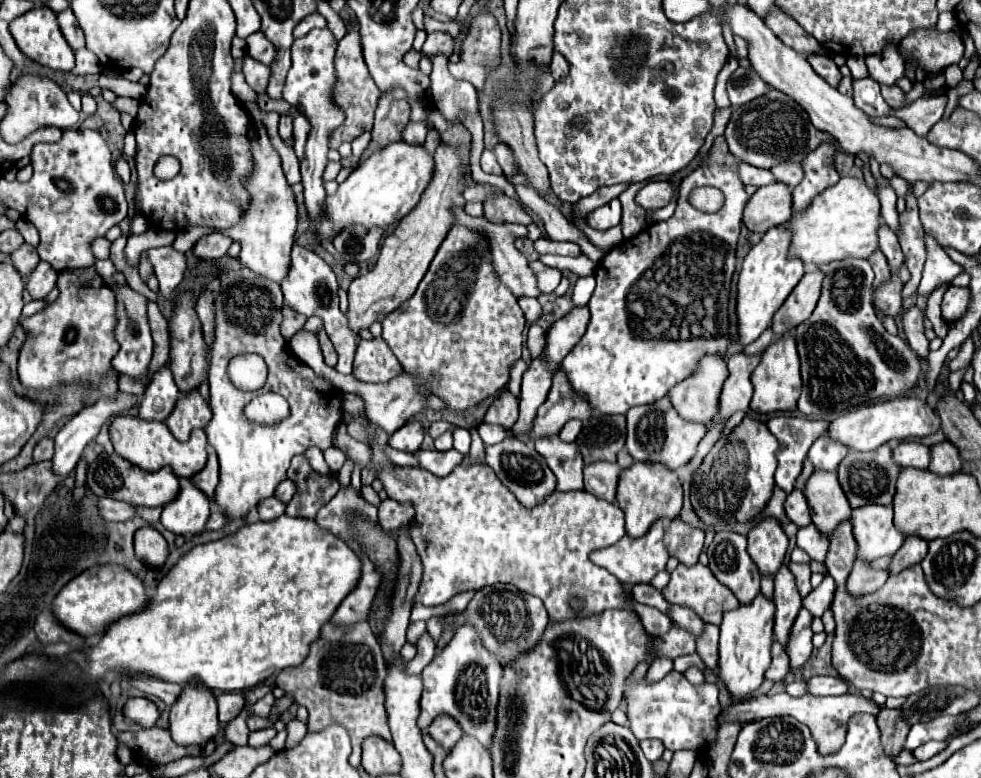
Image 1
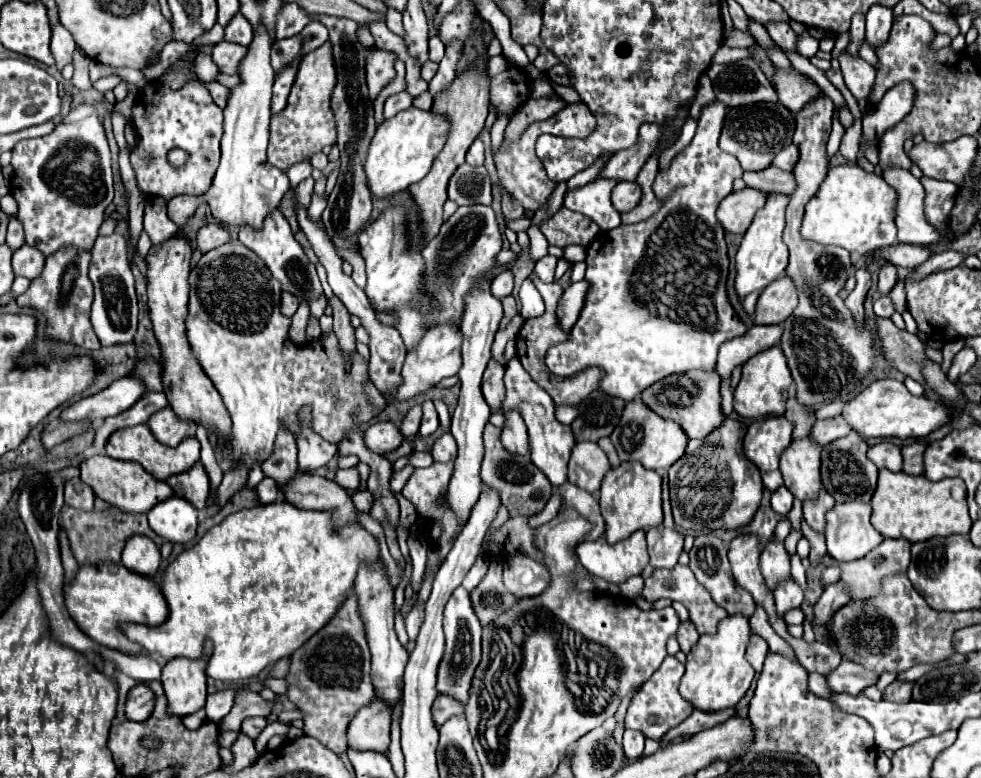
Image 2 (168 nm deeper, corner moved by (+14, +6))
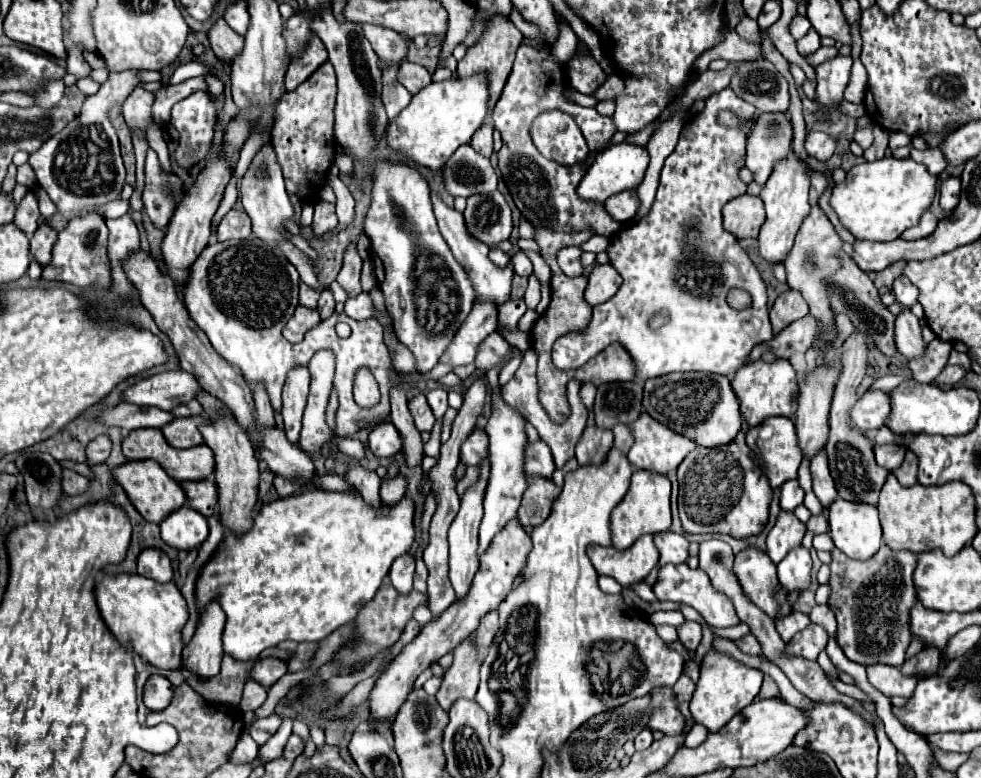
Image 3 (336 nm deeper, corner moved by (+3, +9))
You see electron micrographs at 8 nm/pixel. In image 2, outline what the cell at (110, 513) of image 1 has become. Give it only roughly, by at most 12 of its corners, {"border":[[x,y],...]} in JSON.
{"border":[[80,477],[66,481],[64,501],[90,511],[94,491]]}

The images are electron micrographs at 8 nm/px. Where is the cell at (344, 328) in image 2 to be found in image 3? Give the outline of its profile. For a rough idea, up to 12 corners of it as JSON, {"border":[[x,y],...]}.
{"border":[[355,242],[347,248],[337,282],[349,298],[359,296],[361,256]]}

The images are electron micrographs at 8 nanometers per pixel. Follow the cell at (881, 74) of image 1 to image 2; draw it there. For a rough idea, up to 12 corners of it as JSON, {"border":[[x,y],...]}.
{"border":[[870,7],[866,41],[878,47],[888,37],[894,15],[890,7]]}

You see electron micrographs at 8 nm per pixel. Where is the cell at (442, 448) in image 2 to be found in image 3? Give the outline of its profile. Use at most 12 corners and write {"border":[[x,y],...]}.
{"border":[[485,430],[465,438],[459,454],[463,466],[475,466],[487,454]]}

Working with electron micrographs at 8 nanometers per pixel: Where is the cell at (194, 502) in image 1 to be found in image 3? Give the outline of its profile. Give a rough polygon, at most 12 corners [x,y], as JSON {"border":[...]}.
{"border":[[185,504],[165,516],[161,538],[177,550],[197,548],[207,518]]}

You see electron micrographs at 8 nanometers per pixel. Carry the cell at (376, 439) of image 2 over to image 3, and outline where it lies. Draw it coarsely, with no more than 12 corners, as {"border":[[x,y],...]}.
{"border":[[379,422],[369,434],[375,456],[395,456],[403,446],[391,422]]}

